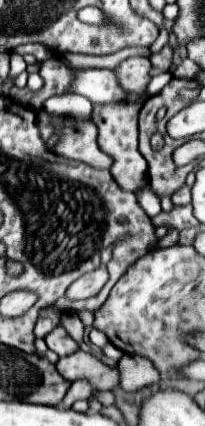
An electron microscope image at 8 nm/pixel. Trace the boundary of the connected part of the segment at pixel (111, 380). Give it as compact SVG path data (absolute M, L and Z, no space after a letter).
M80 349L60 358L56 362L56 368L68 382L86 378L96 390L112 390L120 382L118 368L104 366L102 361Z

